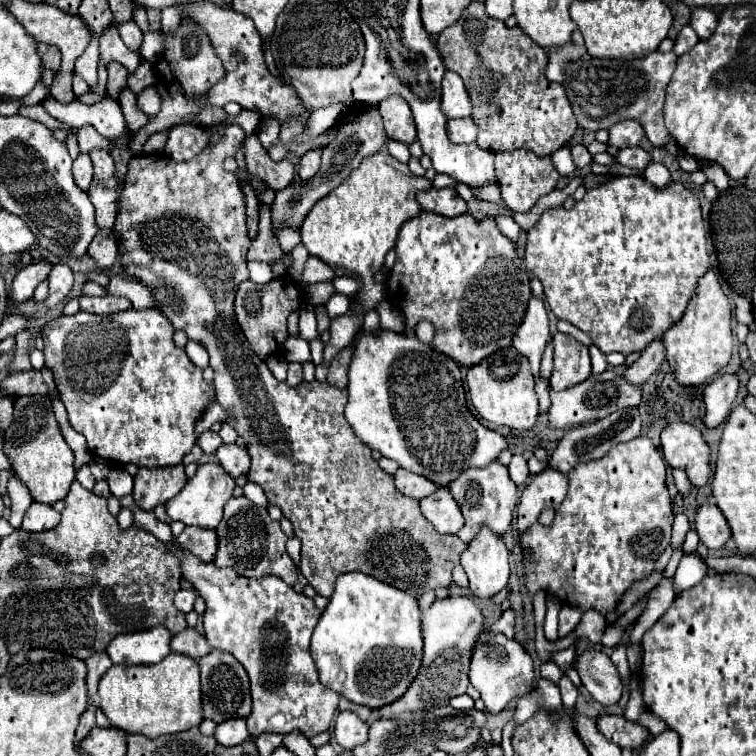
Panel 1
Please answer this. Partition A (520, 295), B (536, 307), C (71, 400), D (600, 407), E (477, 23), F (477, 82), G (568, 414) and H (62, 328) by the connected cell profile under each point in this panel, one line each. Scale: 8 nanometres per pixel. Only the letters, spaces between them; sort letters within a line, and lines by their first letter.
A
B
C H
D G
E F

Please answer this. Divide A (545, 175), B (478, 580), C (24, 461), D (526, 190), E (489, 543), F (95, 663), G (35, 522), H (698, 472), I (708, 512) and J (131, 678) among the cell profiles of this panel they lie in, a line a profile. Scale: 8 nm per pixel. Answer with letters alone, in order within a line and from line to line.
A D
B E
C
F
G
H
I
J

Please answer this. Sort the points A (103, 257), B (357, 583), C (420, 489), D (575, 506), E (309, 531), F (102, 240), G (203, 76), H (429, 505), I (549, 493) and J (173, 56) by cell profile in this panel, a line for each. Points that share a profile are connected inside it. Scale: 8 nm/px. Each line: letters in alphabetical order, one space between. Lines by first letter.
A F
B
C
D
E
G J
H
I

